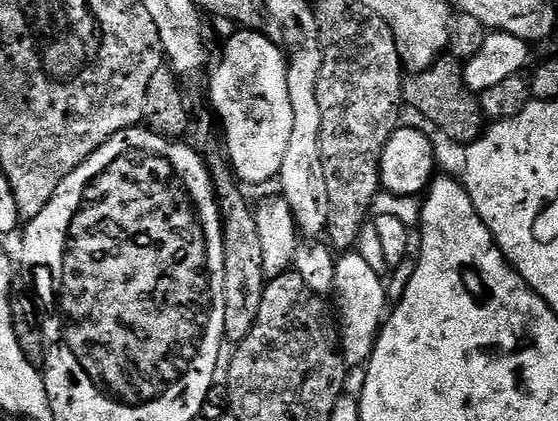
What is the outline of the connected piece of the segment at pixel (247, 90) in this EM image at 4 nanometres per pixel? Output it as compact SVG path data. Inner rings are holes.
M242 29L234 33L224 45L223 56L211 75L211 103L217 119L219 114L221 139L234 174L244 184L267 183L270 179L272 182L278 180L281 161L285 161L285 149L293 133L285 55L280 44L270 39L270 34Z

